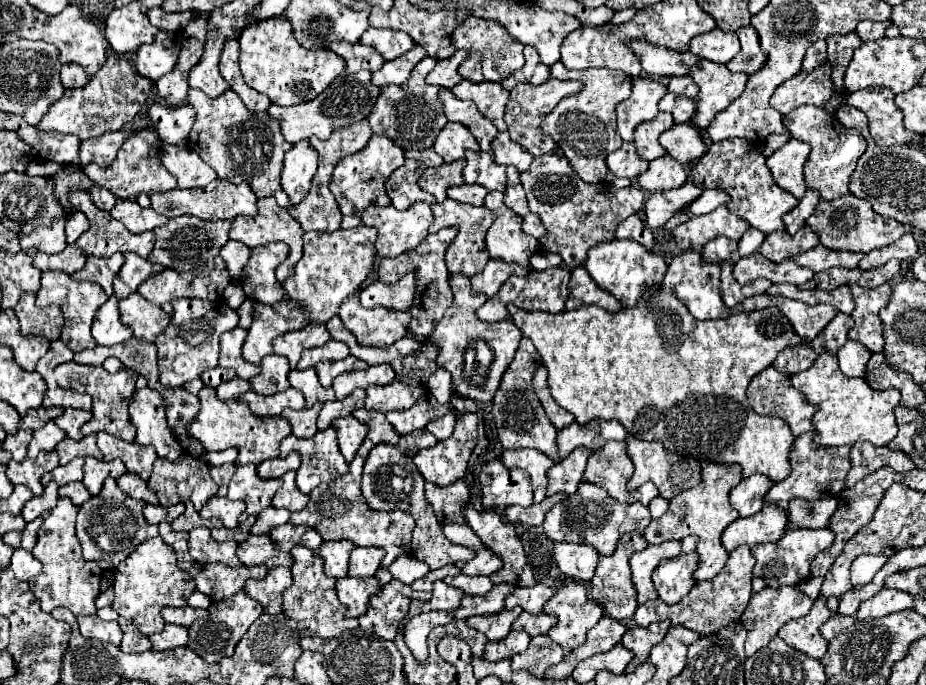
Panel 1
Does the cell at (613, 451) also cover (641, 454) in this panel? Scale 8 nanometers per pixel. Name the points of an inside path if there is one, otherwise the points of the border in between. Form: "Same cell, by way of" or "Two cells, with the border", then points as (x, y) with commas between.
Two cells, with the border (626, 441), (626, 452), (630, 455), (635, 468), (633, 476), (627, 481), (627, 489), (634, 491), (645, 483), (653, 482), (659, 490), (659, 495)

